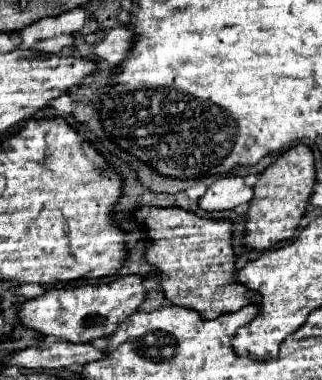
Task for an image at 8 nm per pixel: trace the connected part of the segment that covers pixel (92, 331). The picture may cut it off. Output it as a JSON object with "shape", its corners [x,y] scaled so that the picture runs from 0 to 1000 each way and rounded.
{"shape":[[[370,729],[345,745],[276,745],[208,761],[146,761],[134,776],[78,792],[59,808],[53,839],[71,861],[127,882],[165,882],[220,903],[276,903],[283,892],[357,876],[370,845],[425,818],[450,787],[444,729]]]}

